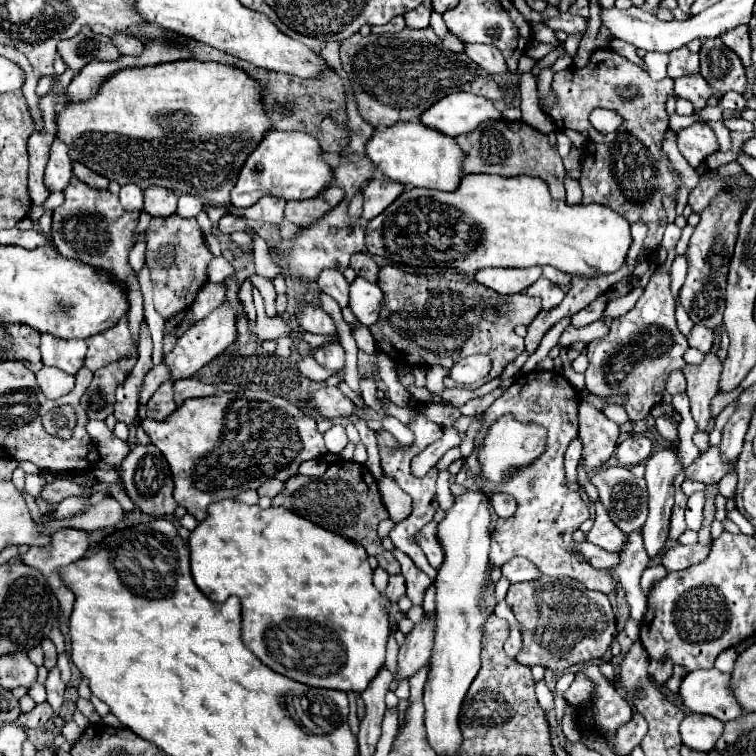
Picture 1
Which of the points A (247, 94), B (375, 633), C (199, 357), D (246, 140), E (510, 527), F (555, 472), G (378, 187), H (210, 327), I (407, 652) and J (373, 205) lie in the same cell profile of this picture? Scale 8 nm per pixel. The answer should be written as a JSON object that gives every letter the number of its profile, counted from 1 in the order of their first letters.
{"A":1,"B":2,"C":3,"D":1,"E":4,"F":4,"G":5,"H":3,"I":6,"J":5}

